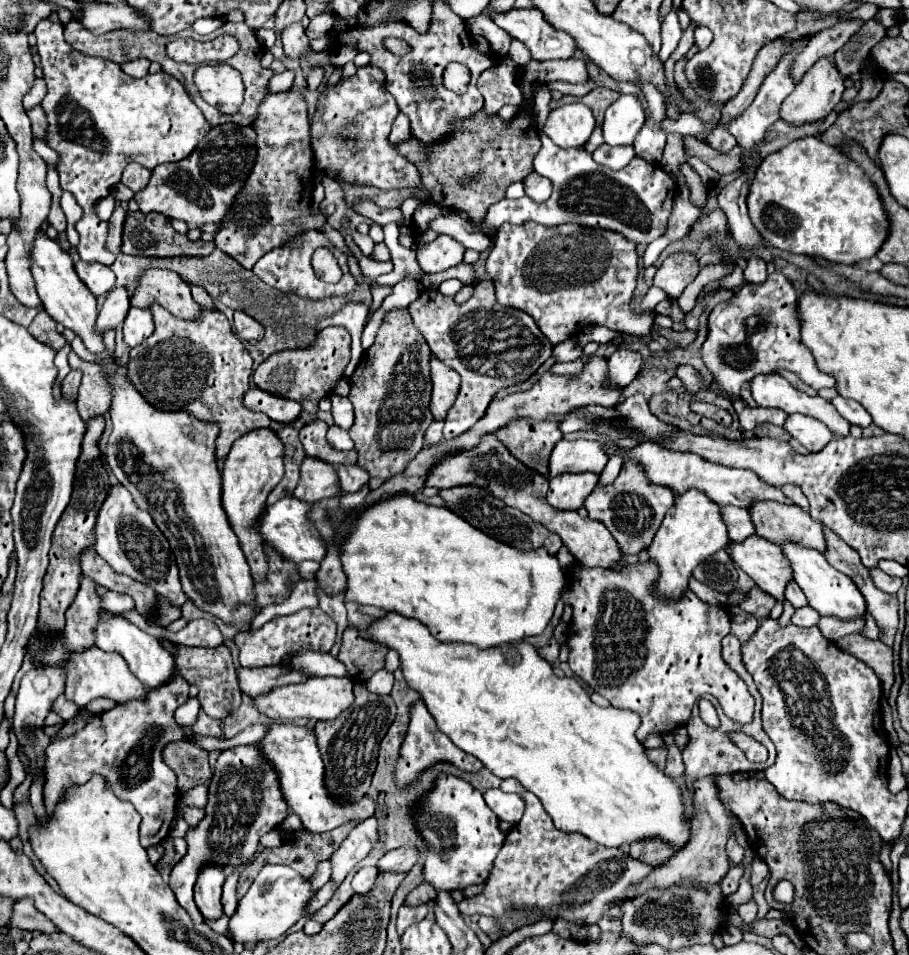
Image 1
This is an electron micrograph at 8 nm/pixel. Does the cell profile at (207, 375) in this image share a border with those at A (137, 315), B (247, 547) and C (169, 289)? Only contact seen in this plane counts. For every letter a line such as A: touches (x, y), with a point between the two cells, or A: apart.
A: touches (151, 332)
B: touches (244, 435)
C: touches (174, 315)

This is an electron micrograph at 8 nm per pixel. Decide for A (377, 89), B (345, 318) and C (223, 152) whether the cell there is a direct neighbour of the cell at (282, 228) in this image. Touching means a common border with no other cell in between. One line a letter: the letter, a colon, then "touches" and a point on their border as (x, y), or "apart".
A: touches (312, 149)
B: apart
C: touches (247, 174)

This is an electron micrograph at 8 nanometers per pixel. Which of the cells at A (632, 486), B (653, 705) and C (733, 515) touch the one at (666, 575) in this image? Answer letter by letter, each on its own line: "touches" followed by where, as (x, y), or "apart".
A: touches (661, 522)
B: touches (658, 579)
C: touches (725, 523)

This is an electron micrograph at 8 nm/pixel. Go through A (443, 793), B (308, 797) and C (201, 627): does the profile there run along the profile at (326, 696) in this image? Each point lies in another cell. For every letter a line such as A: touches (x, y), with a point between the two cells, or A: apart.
A: apart
B: touches (281, 721)
C: apart

